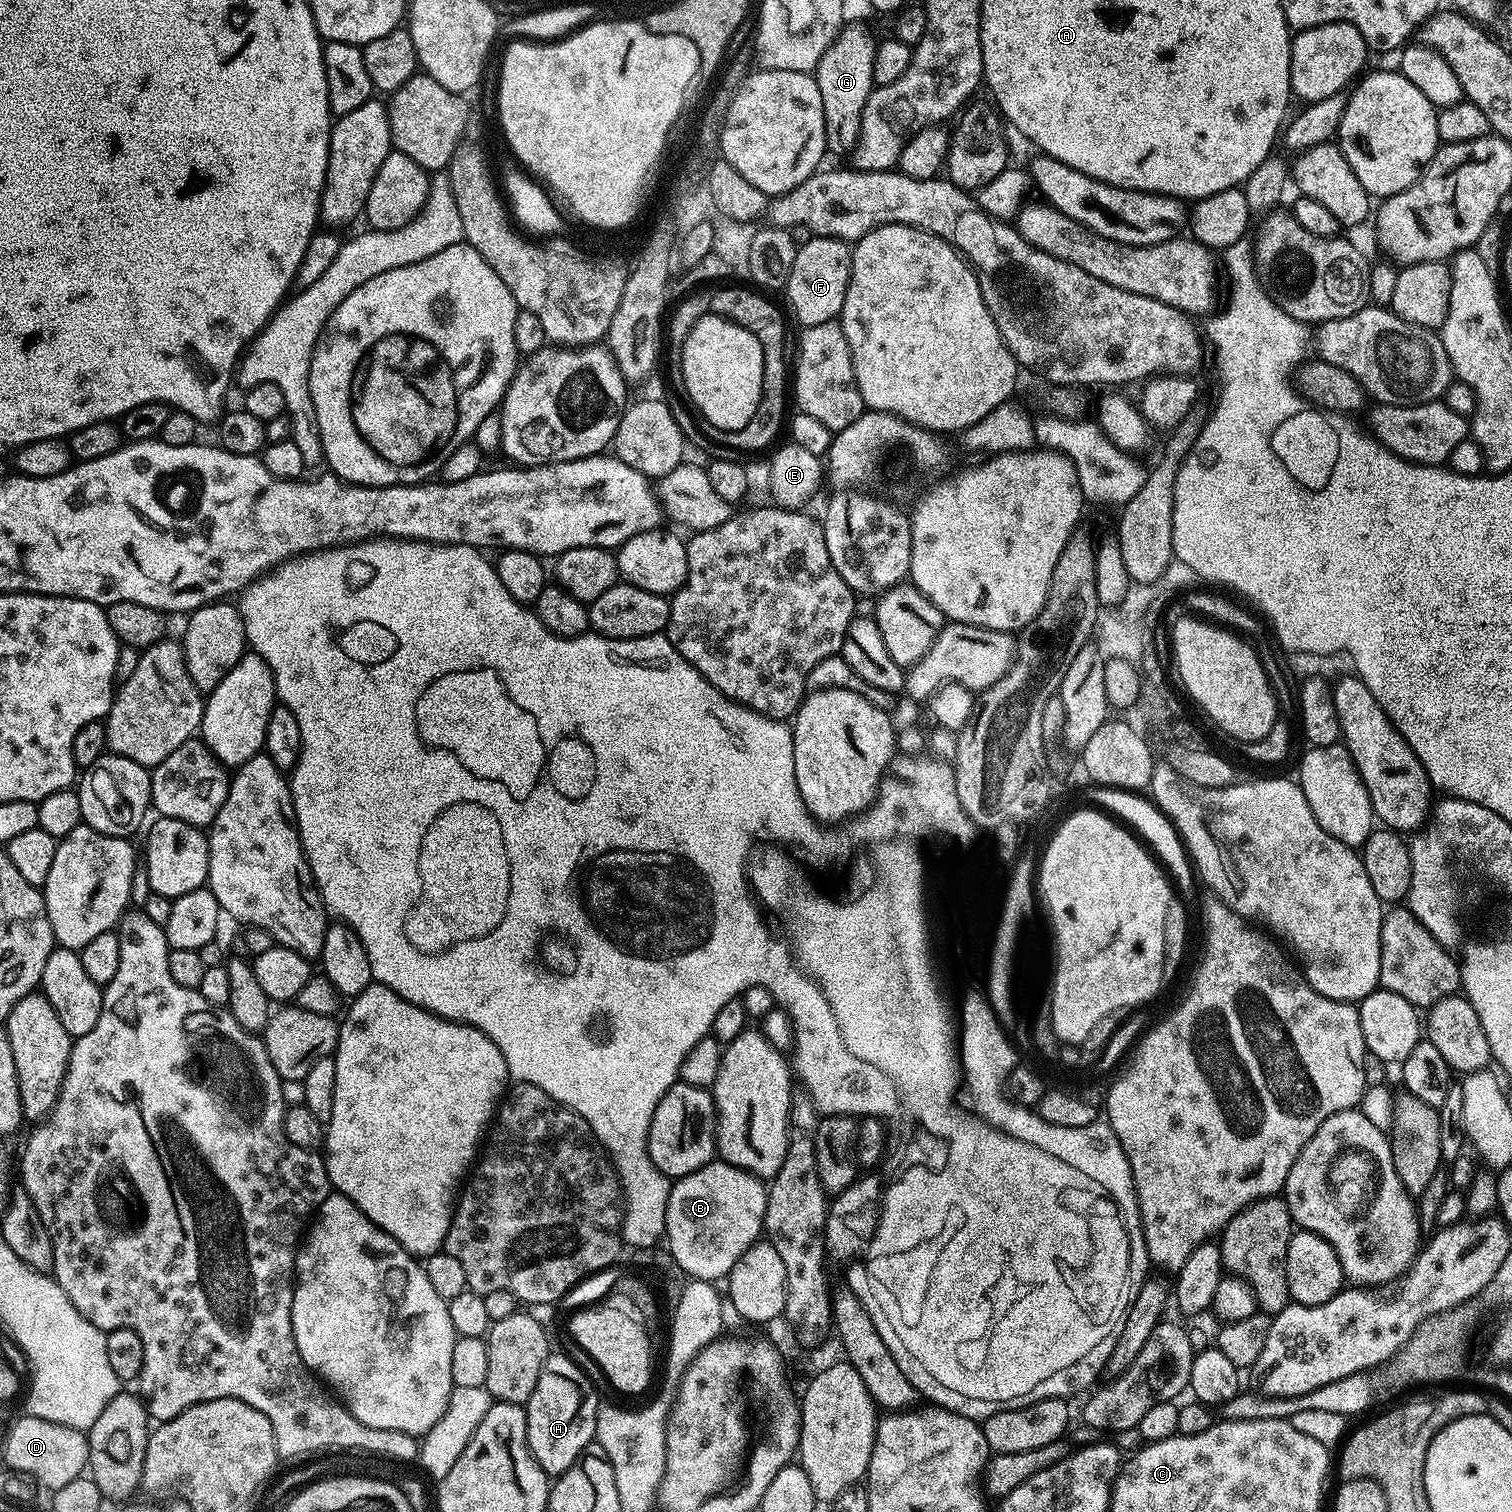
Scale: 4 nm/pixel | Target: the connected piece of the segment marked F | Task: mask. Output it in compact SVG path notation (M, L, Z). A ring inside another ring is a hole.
M816 236L806 246L797 250L794 264L786 285L788 304L800 326L818 326L818 322L837 319L846 302L846 290L850 286L852 248L849 241L836 240L832 236Z

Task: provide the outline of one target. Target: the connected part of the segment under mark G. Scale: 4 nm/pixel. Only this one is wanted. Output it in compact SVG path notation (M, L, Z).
M845 23L834 42L822 54L814 77L821 90L822 109L825 114L827 151L836 156L847 157L860 143L862 114L866 98L870 98L874 87L874 54L877 41L872 40L864 24Z

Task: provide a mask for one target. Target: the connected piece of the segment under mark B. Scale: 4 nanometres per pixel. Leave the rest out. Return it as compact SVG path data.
M716 1158L712 1163L694 1170L690 1174L679 1177L670 1190L670 1198L666 1202L666 1226L664 1234L668 1253L682 1266L685 1277L692 1280L711 1282L723 1281L732 1271L734 1262L746 1254L751 1244L761 1239L764 1229L768 1189L765 1181L733 1164L725 1164Z

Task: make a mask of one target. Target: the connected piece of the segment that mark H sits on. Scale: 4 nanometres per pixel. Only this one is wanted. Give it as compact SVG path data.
M566 1354L549 1355L542 1366L542 1374L538 1374L538 1386L534 1386L534 1394L530 1394L526 1405L526 1434L528 1435L528 1449L538 1462L538 1466L549 1476L561 1476L584 1453L584 1449L596 1439L595 1418L602 1400L596 1397L597 1385L588 1379L575 1362Z

